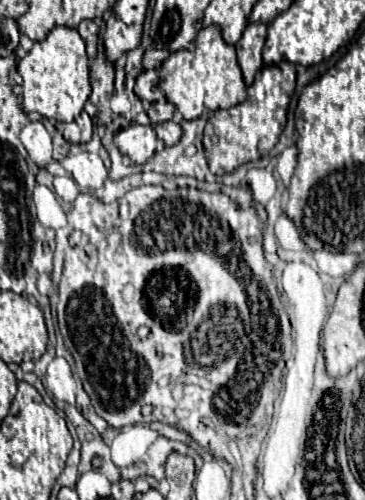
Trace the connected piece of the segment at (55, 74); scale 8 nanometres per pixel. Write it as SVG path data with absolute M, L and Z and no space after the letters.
M54 27L44 41L34 43L32 51L18 61L18 73L24 79L22 109L26 113L40 113L46 119L74 121L92 93L88 81L86 45L80 33L72 27Z

